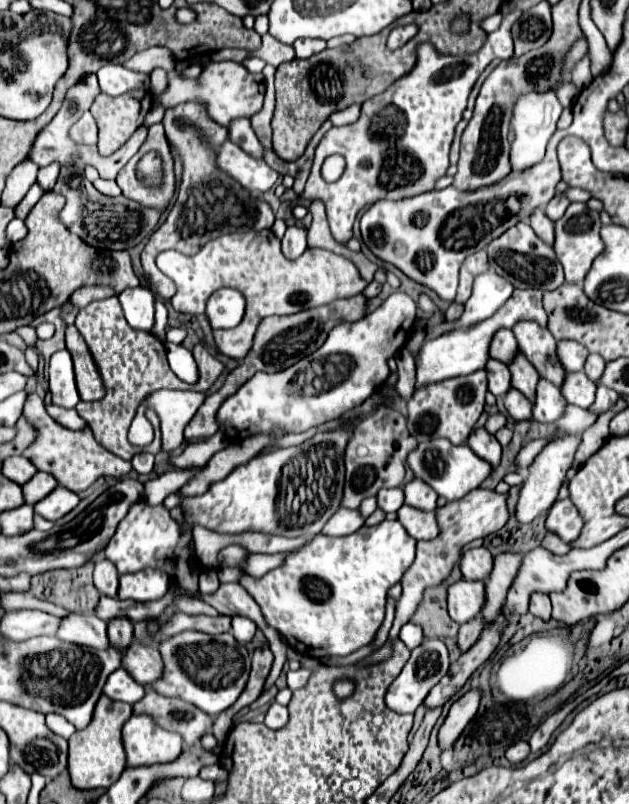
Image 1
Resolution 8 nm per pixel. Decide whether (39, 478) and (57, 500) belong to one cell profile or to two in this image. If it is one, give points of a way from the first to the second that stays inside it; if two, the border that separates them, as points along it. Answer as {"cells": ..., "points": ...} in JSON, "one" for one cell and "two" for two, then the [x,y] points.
{"cells":"two","points":[[34,506],[59,486]]}

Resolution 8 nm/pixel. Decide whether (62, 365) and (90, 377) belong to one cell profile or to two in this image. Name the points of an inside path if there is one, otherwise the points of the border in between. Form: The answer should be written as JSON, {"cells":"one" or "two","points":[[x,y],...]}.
{"cells":"two","points":[[65,348],[70,352],[70,355],[72,356],[73,370],[75,373],[75,382],[81,400]]}

